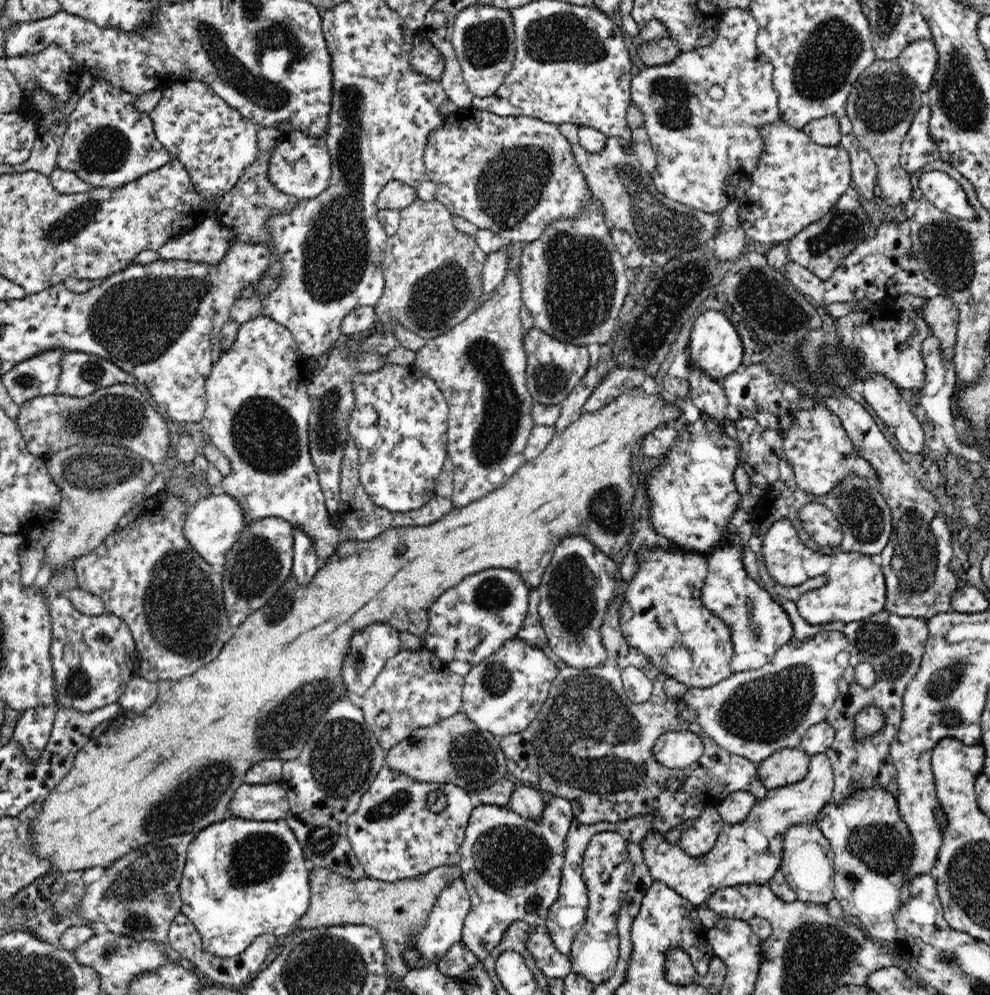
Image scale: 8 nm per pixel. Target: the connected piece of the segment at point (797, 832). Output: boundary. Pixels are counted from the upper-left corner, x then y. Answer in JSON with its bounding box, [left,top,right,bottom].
[780,822,835,904]

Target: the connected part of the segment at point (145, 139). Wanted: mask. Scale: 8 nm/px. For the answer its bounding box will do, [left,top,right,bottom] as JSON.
[58,68,172,188]

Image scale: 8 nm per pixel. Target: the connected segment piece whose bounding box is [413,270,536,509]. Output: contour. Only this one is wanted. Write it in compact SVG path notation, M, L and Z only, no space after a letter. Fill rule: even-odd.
M508 270L507 275L496 290L482 305L474 310L460 324L448 332L428 339L416 350L413 364L433 380L444 396L448 409L447 454L453 464L452 505L455 509L480 500L486 494L506 484L509 478L527 460L523 456L529 434L535 427L532 417L533 397L526 386L526 351L524 350L524 330L519 312L522 308L519 277Z

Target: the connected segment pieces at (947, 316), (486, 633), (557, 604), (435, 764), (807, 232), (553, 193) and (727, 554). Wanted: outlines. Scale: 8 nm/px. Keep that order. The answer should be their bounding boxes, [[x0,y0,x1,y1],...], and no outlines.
[[921,292,959,354],[424,568,533,665],[538,535,618,669],[386,712,510,792],[785,189,872,280],[423,106,596,245],[701,547,794,672]]

